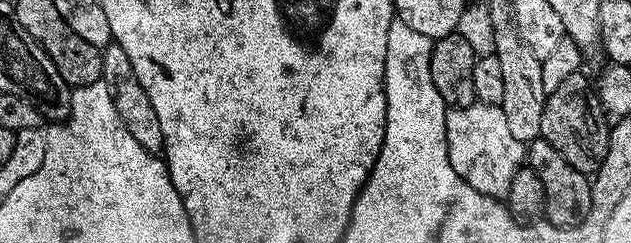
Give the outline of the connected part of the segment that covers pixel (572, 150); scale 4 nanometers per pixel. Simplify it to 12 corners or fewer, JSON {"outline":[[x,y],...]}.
{"outline":[[593,84],[548,92],[541,138],[594,174],[611,144]]}

